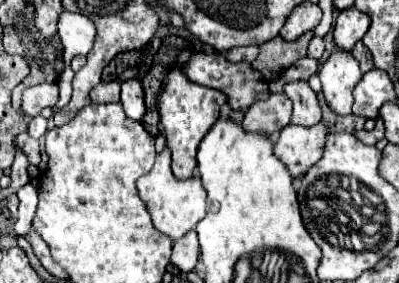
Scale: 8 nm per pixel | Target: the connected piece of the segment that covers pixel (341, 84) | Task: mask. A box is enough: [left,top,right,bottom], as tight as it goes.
[318,48,362,116]

